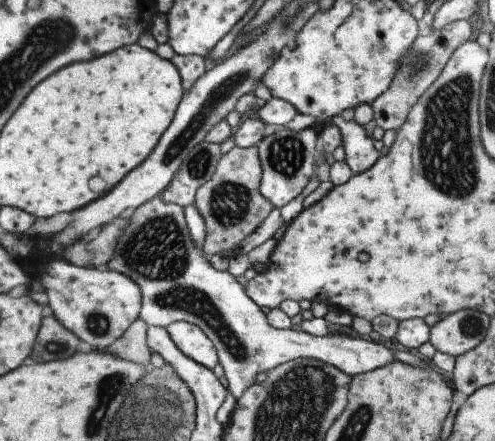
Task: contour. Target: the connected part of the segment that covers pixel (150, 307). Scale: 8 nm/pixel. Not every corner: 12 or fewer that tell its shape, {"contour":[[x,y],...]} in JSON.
{"contour":[[154,196],[105,268],[139,286],[138,318],[209,338],[237,400],[255,376],[315,359],[352,376],[383,344],[276,329]]}

